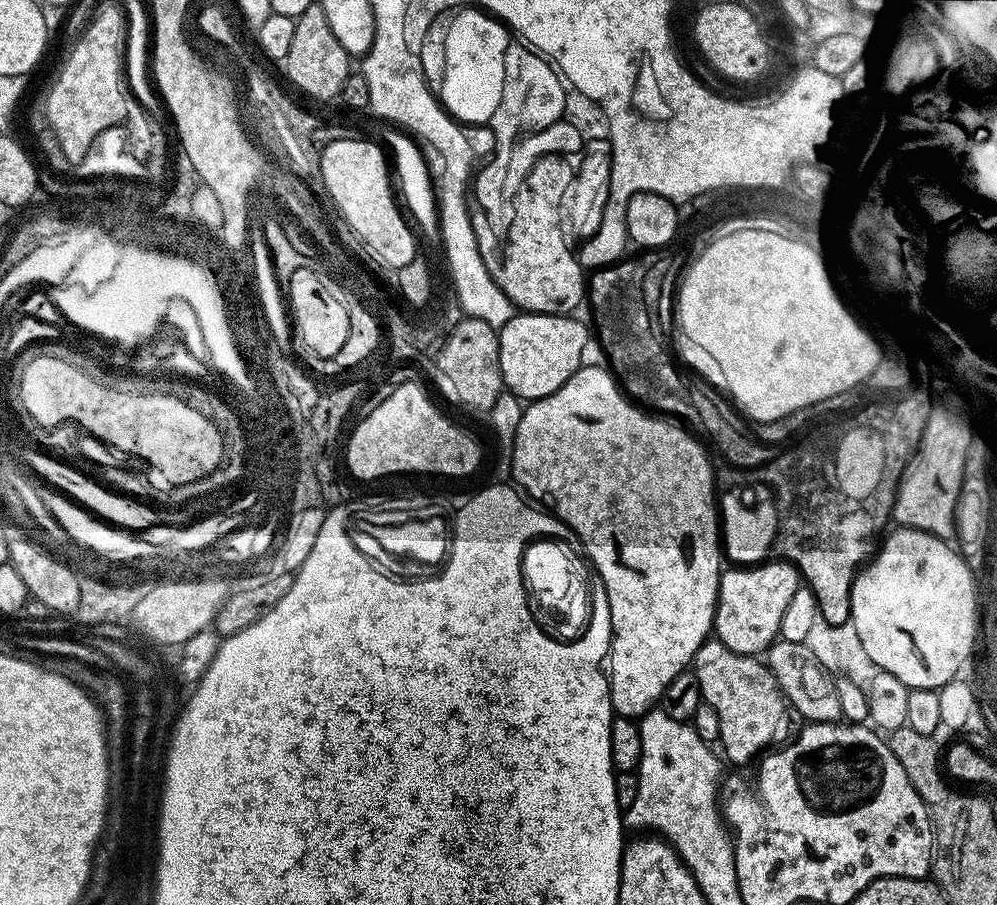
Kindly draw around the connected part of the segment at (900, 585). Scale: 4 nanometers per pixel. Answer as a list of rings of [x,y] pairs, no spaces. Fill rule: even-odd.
[[[901,527],[884,545],[879,545],[878,551],[867,561],[866,566],[861,567],[852,582],[852,619],[851,631],[855,639],[859,640],[864,656],[873,666],[881,672],[894,674],[908,689],[933,689],[939,690],[950,681],[961,675],[960,667],[968,660],[972,647],[978,644],[978,584],[974,579],[973,569],[967,560],[960,555],[955,547],[948,545],[947,539],[939,536],[931,536],[929,532],[920,532],[917,528]]]

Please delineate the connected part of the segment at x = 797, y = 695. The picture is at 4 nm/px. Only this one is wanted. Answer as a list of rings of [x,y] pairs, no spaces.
[[[777,639],[768,647],[766,663],[772,669],[774,678],[780,687],[780,694],[785,701],[805,721],[813,724],[835,724],[843,717],[842,704],[838,698],[836,681],[833,673],[825,668],[823,659],[808,649],[807,643],[786,642]]]

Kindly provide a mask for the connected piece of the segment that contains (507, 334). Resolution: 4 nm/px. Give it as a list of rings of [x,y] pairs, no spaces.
[[[527,312],[523,314],[513,314],[510,322],[506,322],[504,327],[499,329],[500,338],[500,369],[504,379],[504,387],[511,395],[524,402],[541,400],[558,386],[562,386],[581,367],[582,346],[590,338],[590,332],[583,323],[573,320],[571,315],[548,315],[545,312]]]

